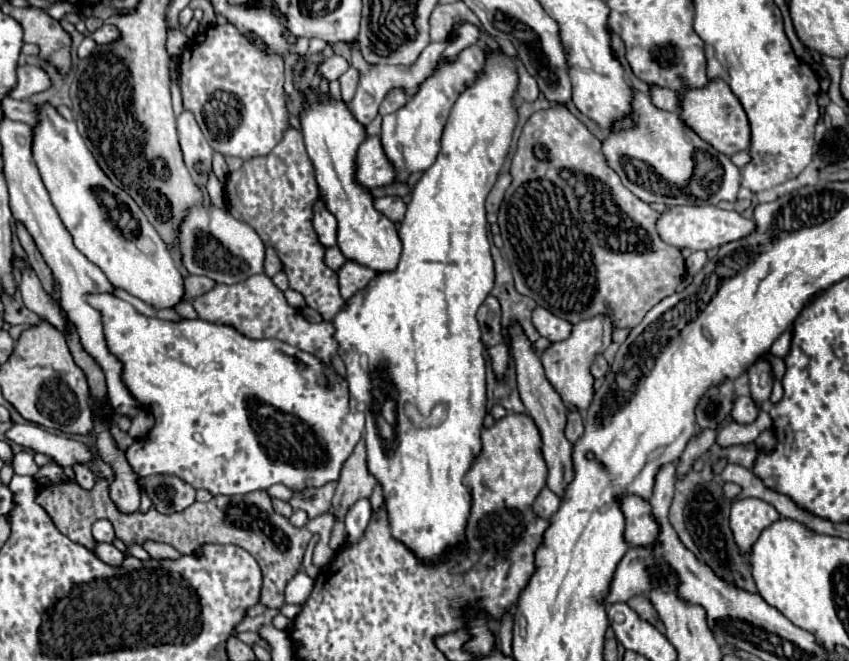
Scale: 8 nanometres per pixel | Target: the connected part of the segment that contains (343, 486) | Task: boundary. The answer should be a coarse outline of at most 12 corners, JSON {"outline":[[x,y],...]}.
{"outline":[[365,441],[345,461],[331,503],[343,521],[347,511],[369,499],[377,481],[365,467]]}

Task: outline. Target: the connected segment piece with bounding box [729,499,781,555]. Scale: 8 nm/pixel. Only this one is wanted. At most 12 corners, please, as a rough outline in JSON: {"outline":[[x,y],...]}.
{"outline":[[763,499],[731,507],[729,527],[743,555],[781,515]]}

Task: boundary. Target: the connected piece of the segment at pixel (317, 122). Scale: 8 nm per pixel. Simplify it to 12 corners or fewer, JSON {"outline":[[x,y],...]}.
{"outline":[[343,101],[301,113],[341,253],[395,271],[401,239],[355,179],[361,123]]}

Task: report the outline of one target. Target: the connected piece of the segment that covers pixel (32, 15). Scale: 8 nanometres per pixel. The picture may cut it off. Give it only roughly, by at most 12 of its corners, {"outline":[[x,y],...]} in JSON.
{"outline":[[35,7],[1,11],[23,27],[23,41],[61,75],[71,69],[71,35]]}

